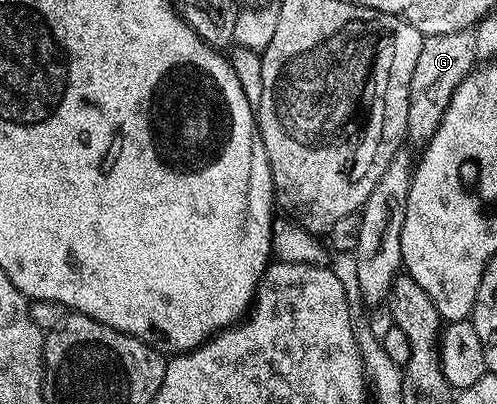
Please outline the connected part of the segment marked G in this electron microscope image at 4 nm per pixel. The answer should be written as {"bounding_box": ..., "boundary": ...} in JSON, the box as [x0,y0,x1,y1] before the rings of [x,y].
{"bounding_box":[407,30,478,144],"boundary":[[[475,30],[456,31],[442,35],[426,35],[421,40],[419,61],[415,61],[415,73],[409,86],[409,108],[407,109],[407,139],[410,144],[428,143],[439,129],[439,121],[455,93],[455,89],[478,66],[475,53]]]}

